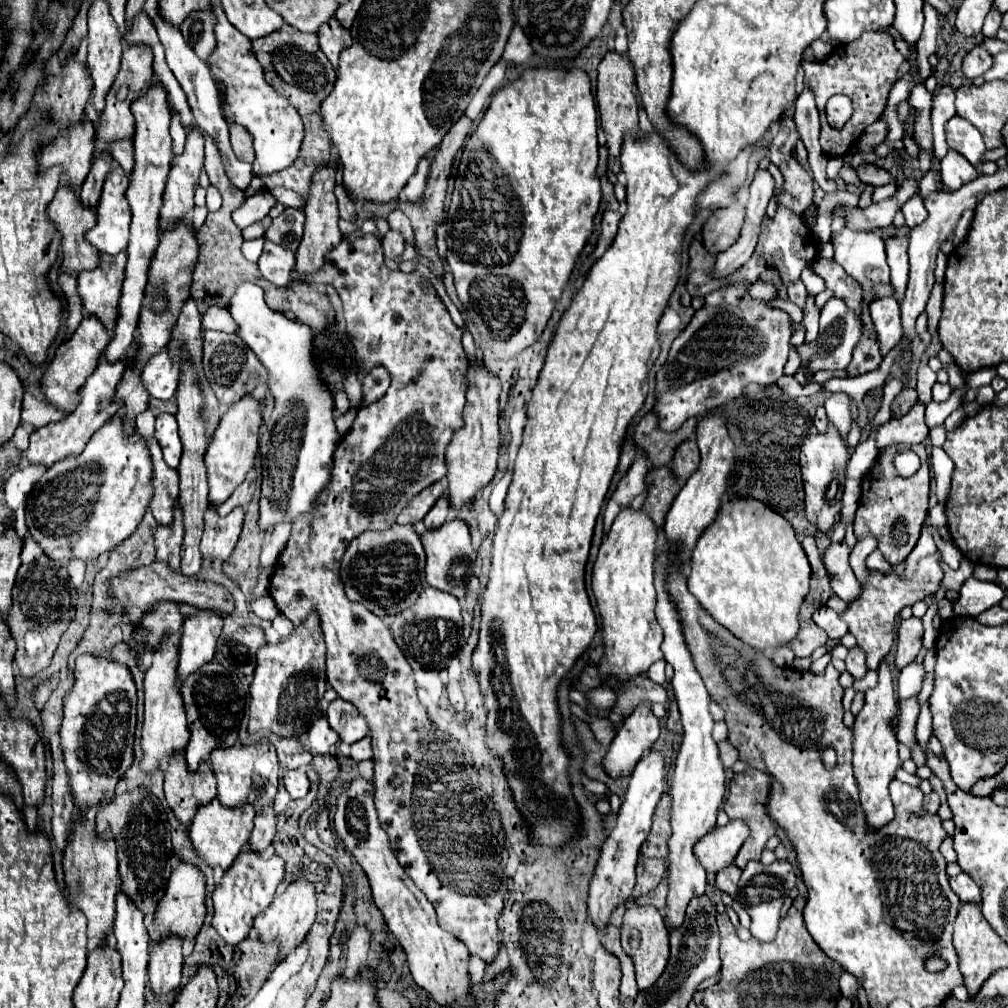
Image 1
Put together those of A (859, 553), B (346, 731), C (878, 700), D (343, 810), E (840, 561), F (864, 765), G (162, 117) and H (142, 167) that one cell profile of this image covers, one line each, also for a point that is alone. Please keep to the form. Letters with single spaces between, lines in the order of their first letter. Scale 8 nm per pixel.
A
B
C F
D
E
G H

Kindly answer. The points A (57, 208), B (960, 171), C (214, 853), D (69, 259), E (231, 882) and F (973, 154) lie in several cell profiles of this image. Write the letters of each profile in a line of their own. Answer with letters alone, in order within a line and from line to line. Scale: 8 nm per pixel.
A D
B
C
E
F

